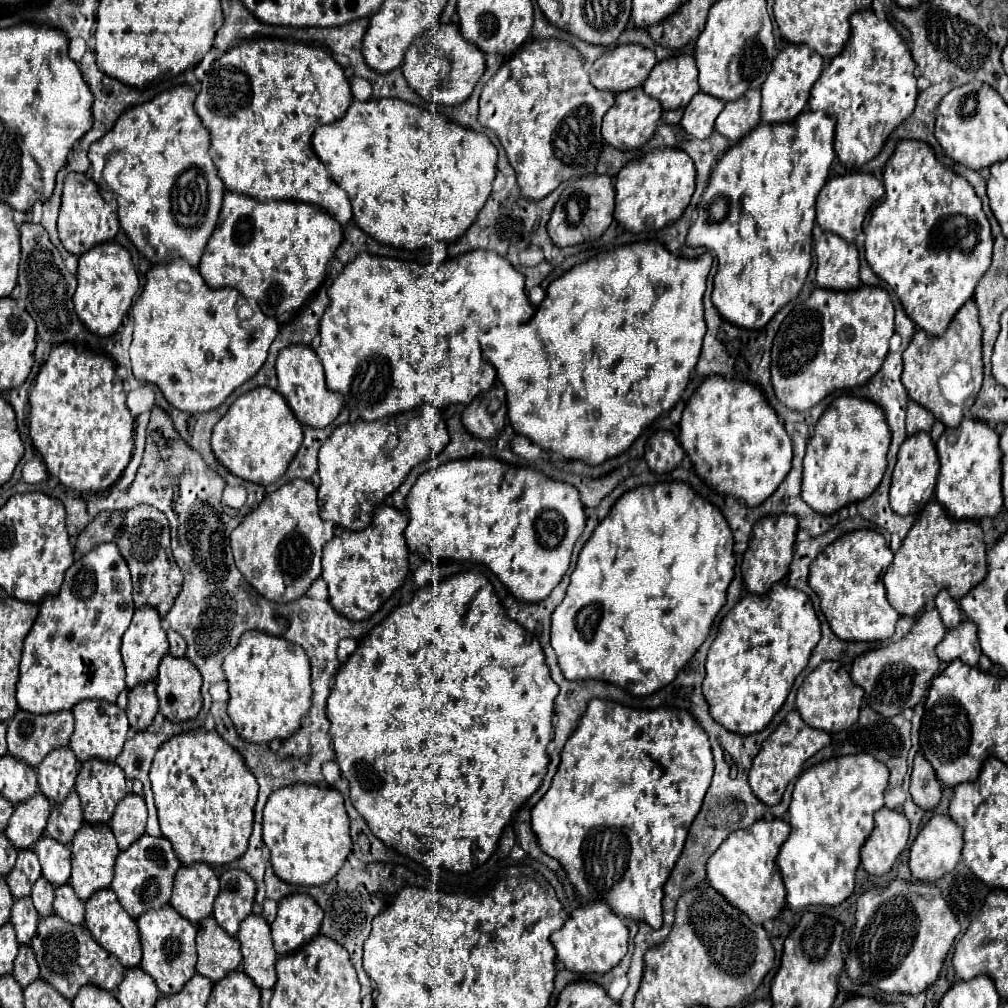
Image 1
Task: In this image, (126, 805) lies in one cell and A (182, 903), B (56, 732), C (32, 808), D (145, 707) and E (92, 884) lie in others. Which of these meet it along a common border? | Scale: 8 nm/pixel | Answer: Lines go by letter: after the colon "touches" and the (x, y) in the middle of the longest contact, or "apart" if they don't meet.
A: apart
B: apart
C: apart
D: apart
E: touches (114, 838)

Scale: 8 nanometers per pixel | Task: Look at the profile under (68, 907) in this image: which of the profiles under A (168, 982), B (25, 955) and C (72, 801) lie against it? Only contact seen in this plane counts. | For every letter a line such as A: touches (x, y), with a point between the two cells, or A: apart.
A: apart
B: apart
C: apart

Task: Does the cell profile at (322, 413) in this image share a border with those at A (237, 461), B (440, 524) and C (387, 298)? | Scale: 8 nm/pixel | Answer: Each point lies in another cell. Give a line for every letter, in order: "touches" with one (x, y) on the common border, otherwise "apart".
A: touches (289, 407)
B: apart
C: touches (325, 380)

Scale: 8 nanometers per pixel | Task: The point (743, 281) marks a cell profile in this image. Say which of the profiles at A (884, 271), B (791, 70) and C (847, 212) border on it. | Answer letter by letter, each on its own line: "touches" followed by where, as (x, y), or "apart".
A: apart
B: touches (784, 122)
C: touches (816, 198)

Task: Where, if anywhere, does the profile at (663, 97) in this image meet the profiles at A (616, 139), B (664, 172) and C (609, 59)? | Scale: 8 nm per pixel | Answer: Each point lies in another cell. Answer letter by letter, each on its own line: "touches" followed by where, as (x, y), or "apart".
A: touches (653, 97)
B: apart
C: touches (648, 74)

